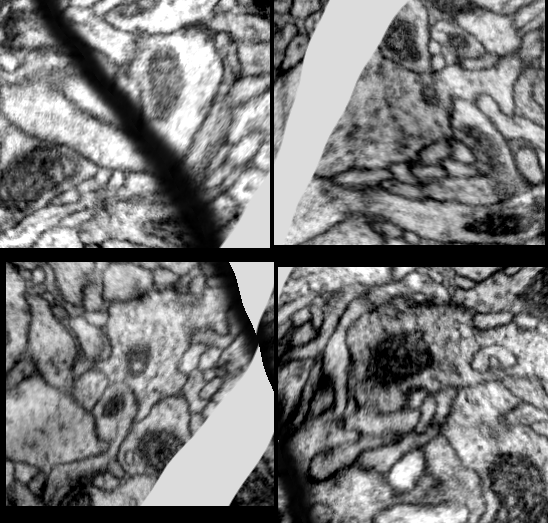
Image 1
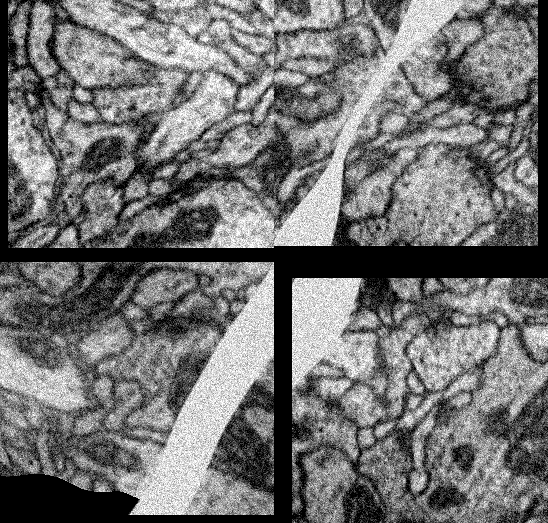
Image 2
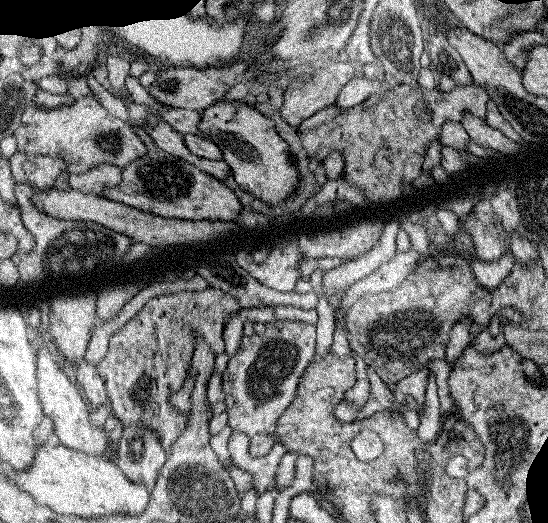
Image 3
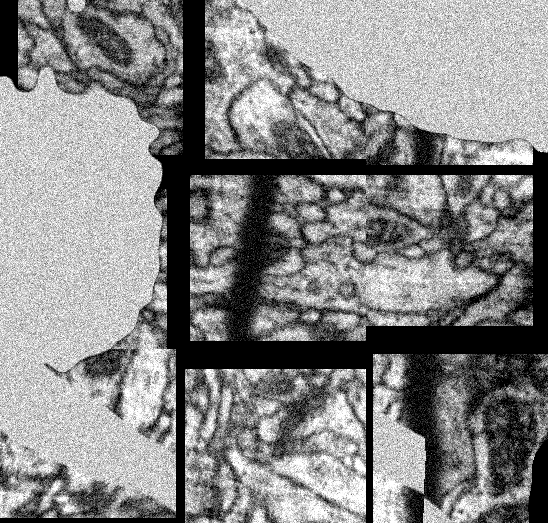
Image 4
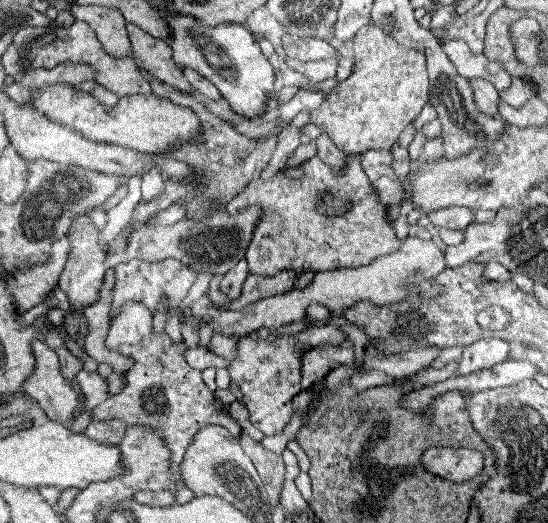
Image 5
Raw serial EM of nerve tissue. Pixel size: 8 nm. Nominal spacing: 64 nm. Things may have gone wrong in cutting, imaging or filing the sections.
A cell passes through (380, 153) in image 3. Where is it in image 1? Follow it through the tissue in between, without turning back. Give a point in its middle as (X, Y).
(365, 123)

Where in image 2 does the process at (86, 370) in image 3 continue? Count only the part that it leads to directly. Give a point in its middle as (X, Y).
(109, 339)

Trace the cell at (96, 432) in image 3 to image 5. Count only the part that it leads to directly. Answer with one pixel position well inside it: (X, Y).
(55, 395)

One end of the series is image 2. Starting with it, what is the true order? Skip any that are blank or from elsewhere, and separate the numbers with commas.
2, 4, 5, 1, 3

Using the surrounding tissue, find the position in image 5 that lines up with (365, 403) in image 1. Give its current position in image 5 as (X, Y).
(380, 369)

